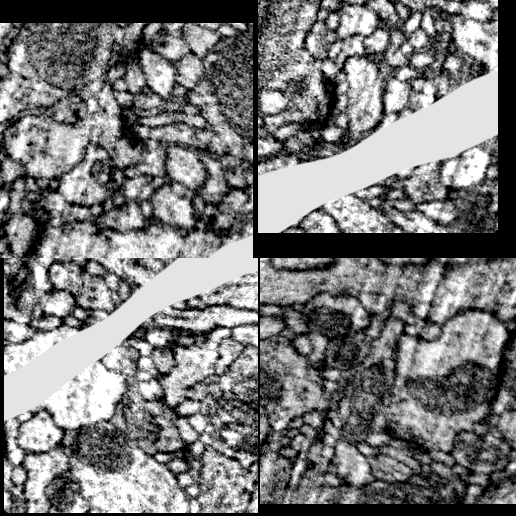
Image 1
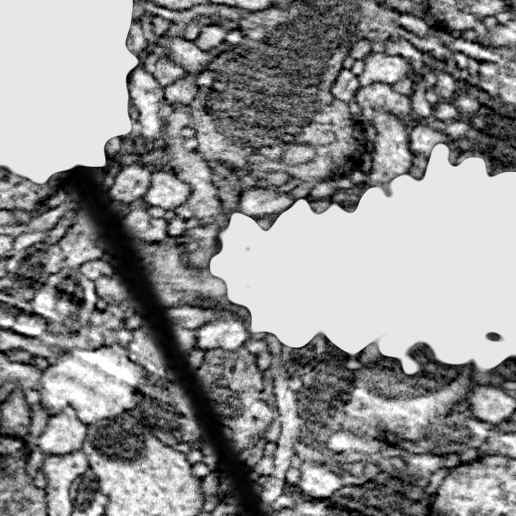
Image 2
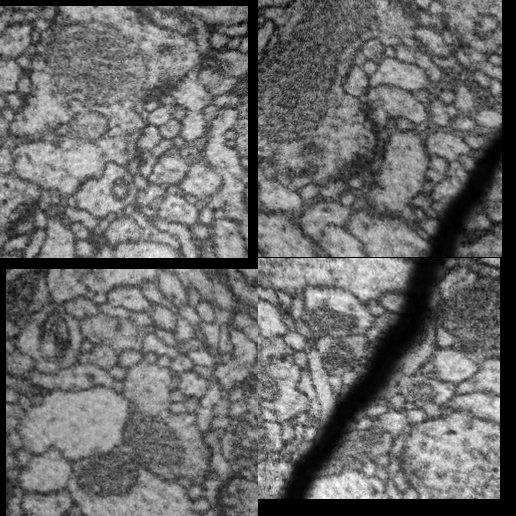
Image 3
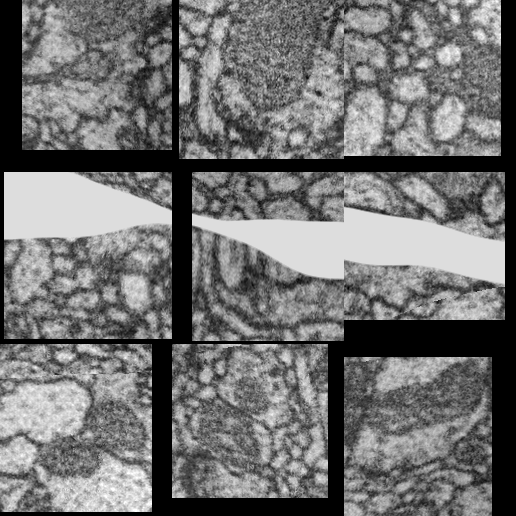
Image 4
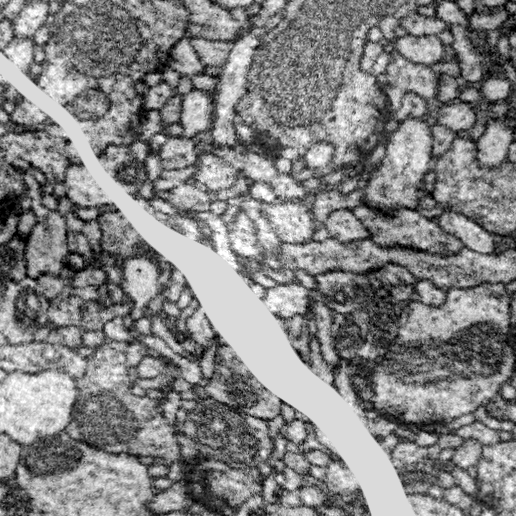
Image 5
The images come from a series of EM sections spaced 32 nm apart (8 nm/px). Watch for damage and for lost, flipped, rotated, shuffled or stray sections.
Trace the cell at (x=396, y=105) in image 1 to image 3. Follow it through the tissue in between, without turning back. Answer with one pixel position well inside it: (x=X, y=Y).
(x=442, y=144)

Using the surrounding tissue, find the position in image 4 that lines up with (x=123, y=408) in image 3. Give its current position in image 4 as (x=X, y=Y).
(x=90, y=398)

